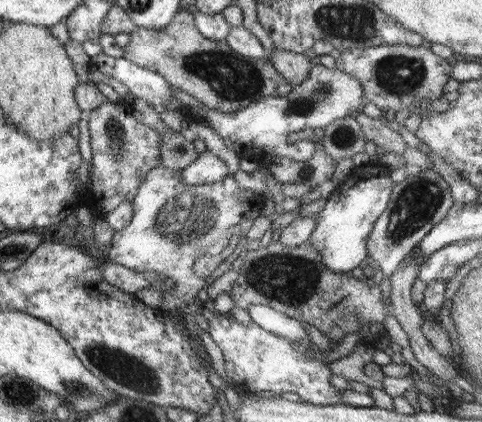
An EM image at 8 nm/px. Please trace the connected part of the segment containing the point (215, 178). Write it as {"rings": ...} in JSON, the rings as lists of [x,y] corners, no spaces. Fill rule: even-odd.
{"rings":[[[208,149],[202,151],[181,173],[187,185],[214,184],[231,174],[226,162]]]}

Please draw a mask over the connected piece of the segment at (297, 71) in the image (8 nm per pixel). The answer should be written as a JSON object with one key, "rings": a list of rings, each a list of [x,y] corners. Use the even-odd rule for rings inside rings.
{"rings":[[[275,48],[268,57],[274,68],[293,86],[302,84],[309,75],[314,61],[305,54]]]}

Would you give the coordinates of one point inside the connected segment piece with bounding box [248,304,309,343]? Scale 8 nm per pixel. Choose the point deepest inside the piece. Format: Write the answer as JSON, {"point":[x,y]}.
{"point":[273,321]}

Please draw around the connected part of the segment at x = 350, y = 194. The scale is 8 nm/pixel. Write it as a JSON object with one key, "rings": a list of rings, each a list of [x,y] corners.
{"rings":[[[368,163],[355,166],[349,177],[336,186],[323,210],[316,214],[315,229],[307,243],[320,254],[324,266],[337,273],[351,273],[357,266],[368,266],[367,238],[378,217],[386,210],[394,185],[388,168]]]}

